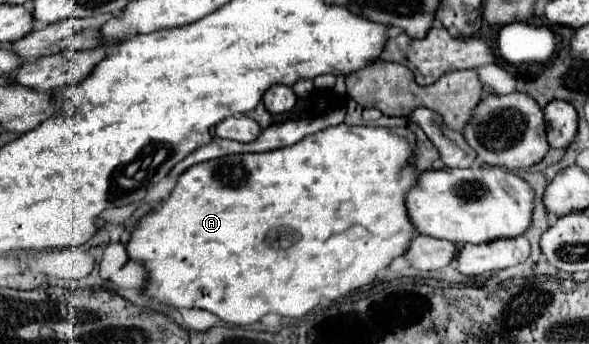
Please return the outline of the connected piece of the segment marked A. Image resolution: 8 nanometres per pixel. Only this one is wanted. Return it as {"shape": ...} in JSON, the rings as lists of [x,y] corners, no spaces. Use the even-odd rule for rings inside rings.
{"shape":[[[341,123],[335,127],[327,127],[315,135],[307,135],[305,139],[301,139],[291,147],[265,151],[265,153],[227,155],[221,159],[193,165],[177,179],[177,185],[169,195],[169,199],[163,201],[155,211],[151,211],[139,221],[137,229],[133,231],[127,243],[127,253],[131,259],[141,259],[143,265],[147,267],[149,273],[147,295],[169,307],[207,309],[231,325],[251,325],[261,321],[261,317],[267,313],[275,313],[281,317],[303,317],[313,307],[317,307],[323,299],[335,301],[353,289],[373,283],[381,269],[385,269],[395,257],[405,255],[411,239],[415,237],[415,227],[409,221],[405,197],[419,179],[415,171],[411,171],[409,167],[409,177],[405,181],[405,163],[409,165],[411,157],[413,157],[413,147],[409,145],[409,141],[387,127]]]}

